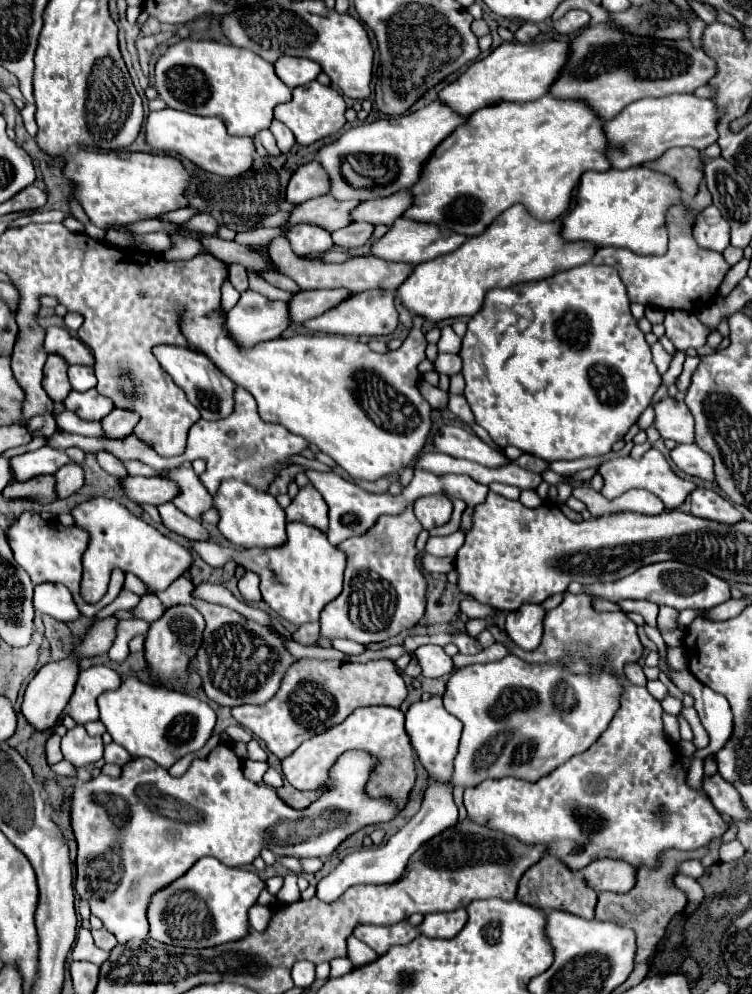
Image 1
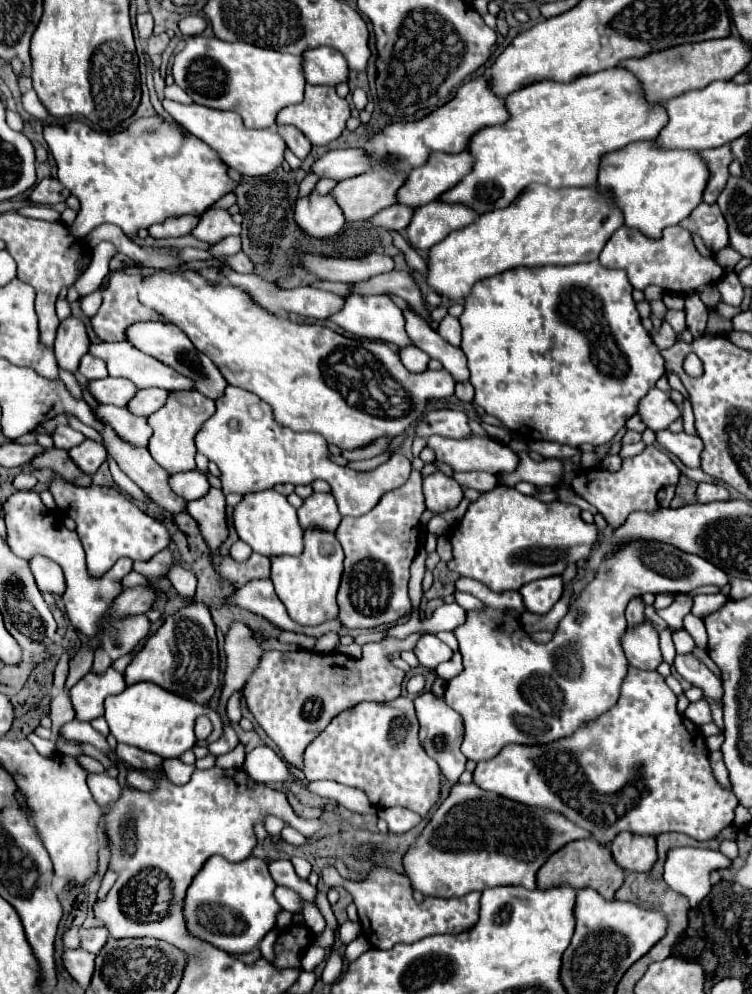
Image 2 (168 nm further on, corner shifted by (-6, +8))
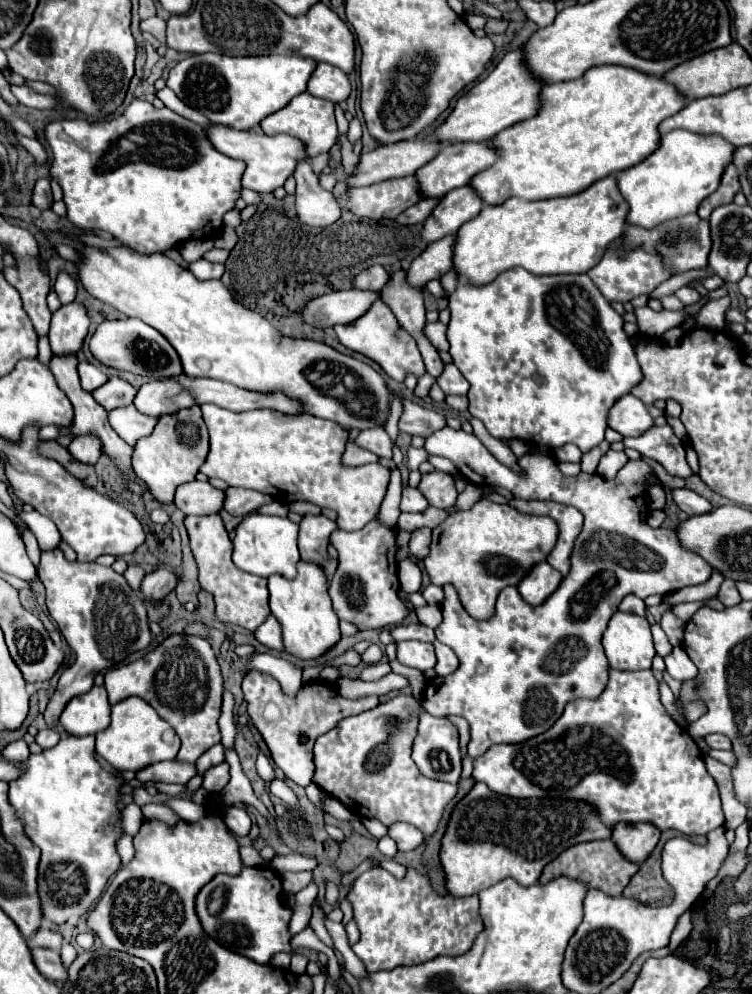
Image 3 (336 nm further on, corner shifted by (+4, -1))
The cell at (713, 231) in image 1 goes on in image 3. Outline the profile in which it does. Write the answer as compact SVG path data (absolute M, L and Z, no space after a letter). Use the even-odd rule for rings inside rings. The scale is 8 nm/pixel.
M695 213L689 215L689 219L677 219L677 223L665 223L665 227L657 227L657 231L641 231L641 227L625 227L625 243L643 245L645 251L661 255L663 263L673 265L677 273L707 267L707 259L711 253L709 223Z

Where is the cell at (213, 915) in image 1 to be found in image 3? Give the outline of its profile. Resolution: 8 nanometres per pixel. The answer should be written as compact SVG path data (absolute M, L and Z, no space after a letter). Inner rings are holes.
M243 867L239 875L225 875L219 873L215 875L199 893L195 899L197 907L197 917L201 921L203 931L213 937L221 947L245 955L253 959L255 963L269 963L273 953L279 951L289 951L289 919L291 919L291 909L287 903L283 903L283 887L281 887L281 877L279 873L273 873L269 867Z

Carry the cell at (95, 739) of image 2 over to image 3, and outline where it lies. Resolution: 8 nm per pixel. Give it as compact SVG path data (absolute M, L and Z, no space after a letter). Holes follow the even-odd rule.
M47 727L47 729L41 729L41 731L37 733L35 743L37 743L41 749L49 749L49 747L57 745L57 741L59 741L59 739L61 739L61 735L59 735L57 731L53 731L51 727Z

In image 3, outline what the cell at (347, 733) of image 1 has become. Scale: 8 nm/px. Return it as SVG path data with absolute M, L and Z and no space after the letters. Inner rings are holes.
M399 695L387 703L379 703L371 711L363 711L353 717L341 719L331 731L321 735L315 741L313 749L313 763L315 763L315 773L313 773L313 783L319 785L325 793L337 797L355 817L375 817L379 819L385 827L389 827L395 821L405 821L415 825L429 837L445 809L445 805L455 797L457 785L445 783L445 781L435 781L427 779L425 775L419 773L417 765L411 759L411 745L415 739L415 729L417 729L417 711L421 709L421 703L411 697L411 695Z

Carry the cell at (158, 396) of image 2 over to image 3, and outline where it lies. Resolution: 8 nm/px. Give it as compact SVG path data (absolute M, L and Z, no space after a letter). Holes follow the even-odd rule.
M163 379L163 381L143 383L135 395L133 405L137 407L137 411L145 415L159 417L165 413L177 413L179 409L191 407L193 399L187 391L181 391L177 383Z

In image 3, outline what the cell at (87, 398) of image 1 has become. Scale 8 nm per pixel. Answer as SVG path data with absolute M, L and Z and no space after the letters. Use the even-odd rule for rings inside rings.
M111 377L105 385L95 389L91 395L105 411L113 411L117 407L131 405L135 399L135 393L137 393L137 389L131 383L127 383L119 377Z

